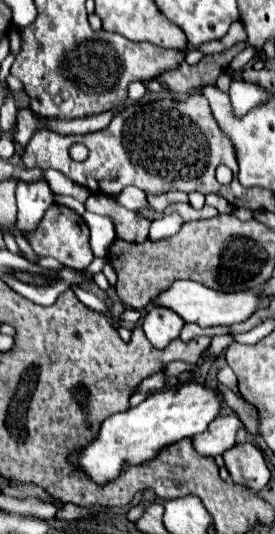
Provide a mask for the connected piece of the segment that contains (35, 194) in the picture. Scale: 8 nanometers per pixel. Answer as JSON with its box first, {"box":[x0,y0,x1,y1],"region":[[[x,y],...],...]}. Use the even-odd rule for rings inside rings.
{"box":[17,182,53,230],"region":[[[19,182],[17,184],[17,228],[33,230],[53,204],[53,192],[47,182]]]}

